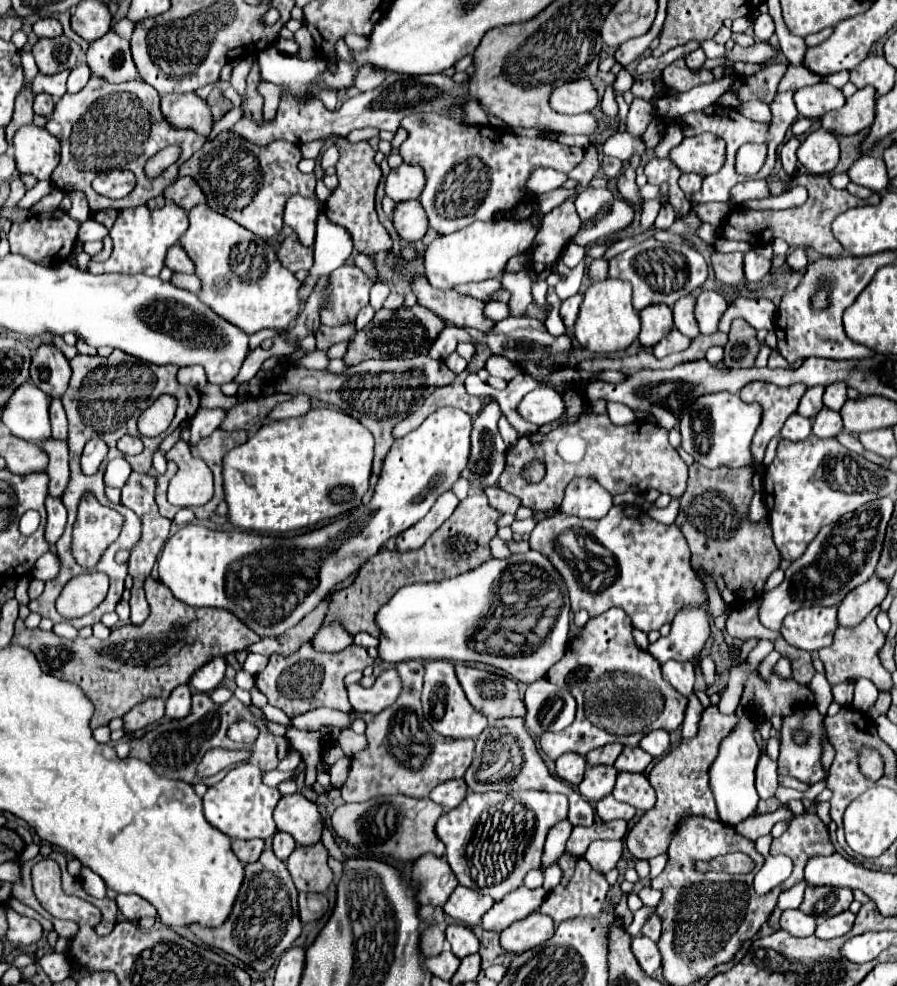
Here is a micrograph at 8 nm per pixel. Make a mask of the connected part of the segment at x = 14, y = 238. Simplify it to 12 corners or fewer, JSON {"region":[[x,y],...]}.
{"region":[[68,213],[14,223],[10,251],[42,265],[64,263],[80,223]]}

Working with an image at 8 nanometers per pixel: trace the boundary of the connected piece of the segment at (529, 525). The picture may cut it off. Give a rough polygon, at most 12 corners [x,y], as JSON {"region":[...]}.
{"region":[[514,521],[510,527],[514,533],[526,537],[532,533],[536,521]]}

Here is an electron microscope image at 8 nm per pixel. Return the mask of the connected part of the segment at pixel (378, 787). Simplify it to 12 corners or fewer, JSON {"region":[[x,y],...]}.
{"region":[[422,661],[396,663],[402,693],[366,721],[346,803],[428,797],[460,779],[472,739],[422,719]]}

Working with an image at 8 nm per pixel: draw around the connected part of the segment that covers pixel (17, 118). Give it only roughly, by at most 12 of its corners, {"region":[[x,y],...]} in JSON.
{"region":[[30,87],[18,93],[14,117],[6,127],[12,141],[18,127],[32,123],[34,117]]}

